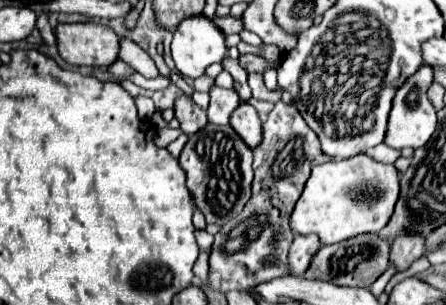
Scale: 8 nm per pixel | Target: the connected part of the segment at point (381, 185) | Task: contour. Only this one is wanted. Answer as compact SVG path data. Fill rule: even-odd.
M367 155L315 165L303 195L291 213L291 231L299 235L315 233L321 245L341 243L361 233L379 233L393 215L399 197L399 171Z

